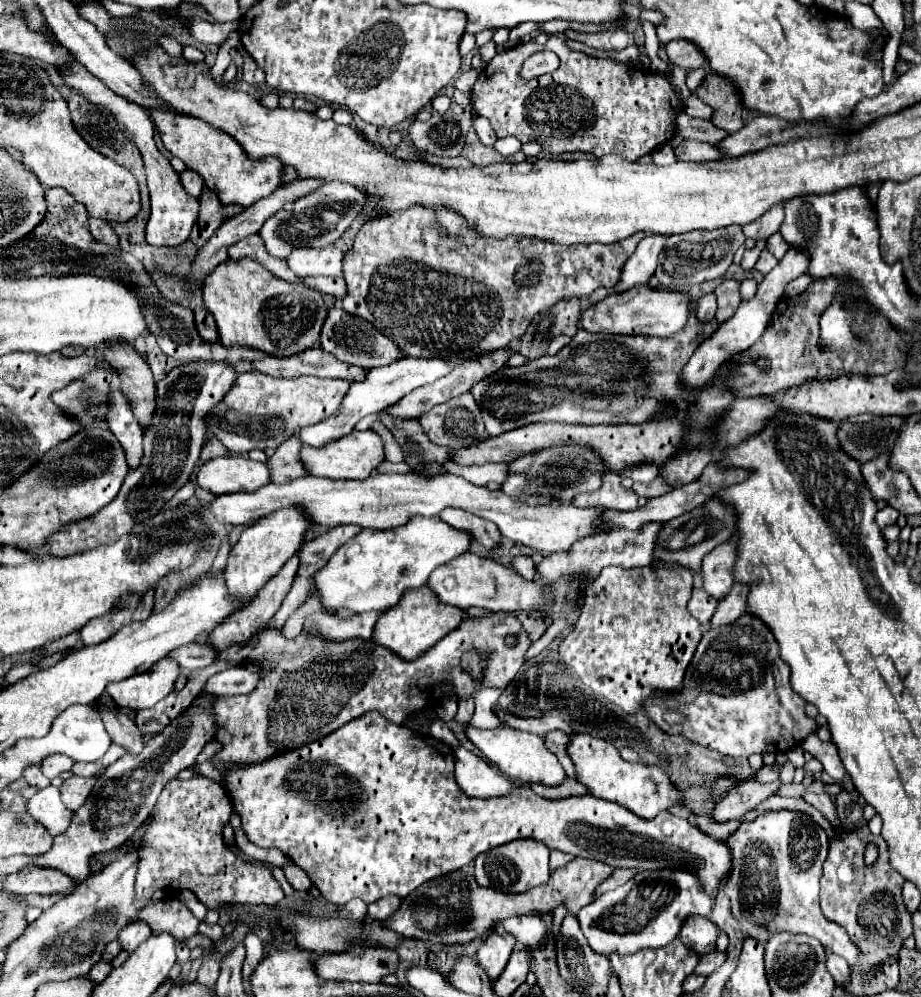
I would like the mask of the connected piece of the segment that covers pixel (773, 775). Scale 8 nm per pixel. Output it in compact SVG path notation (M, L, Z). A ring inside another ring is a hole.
M781 754L781 756L777 756L777 762L773 764L773 766L763 766L757 774L755 774L755 782L775 782L775 780L779 780L779 768L785 764L785 754Z

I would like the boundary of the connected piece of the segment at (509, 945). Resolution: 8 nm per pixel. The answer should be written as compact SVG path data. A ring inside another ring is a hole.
M495 930L489 932L481 948L477 950L477 962L485 968L487 976L491 980L499 978L503 968L507 966L507 960L515 948L515 938L511 934L497 934Z

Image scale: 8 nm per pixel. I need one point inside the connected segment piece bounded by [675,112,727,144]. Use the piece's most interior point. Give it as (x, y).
(688, 128)

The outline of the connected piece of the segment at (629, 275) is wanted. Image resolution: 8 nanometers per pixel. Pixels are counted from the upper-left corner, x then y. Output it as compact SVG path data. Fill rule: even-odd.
M645 236L637 250L631 254L631 258L627 260L625 268L623 268L623 274L621 274L621 280L619 284L613 288L613 290L605 290L605 288L599 288L595 290L591 296L589 296L589 302L597 302L597 300L603 300L607 294L611 292L623 292L623 290L629 290L633 286L641 286L641 284L647 284L647 280L653 276L655 272L655 266L657 266L657 256L659 252L663 250L665 246L665 240L667 236Z

